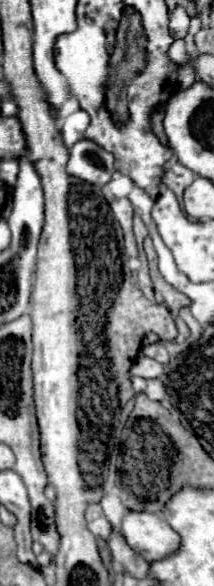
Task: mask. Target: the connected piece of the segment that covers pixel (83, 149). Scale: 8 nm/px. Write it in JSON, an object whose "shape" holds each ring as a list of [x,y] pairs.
{"shape":[[[79,140],[69,150],[67,172],[91,184],[107,184],[113,174],[113,154],[91,140]]]}

